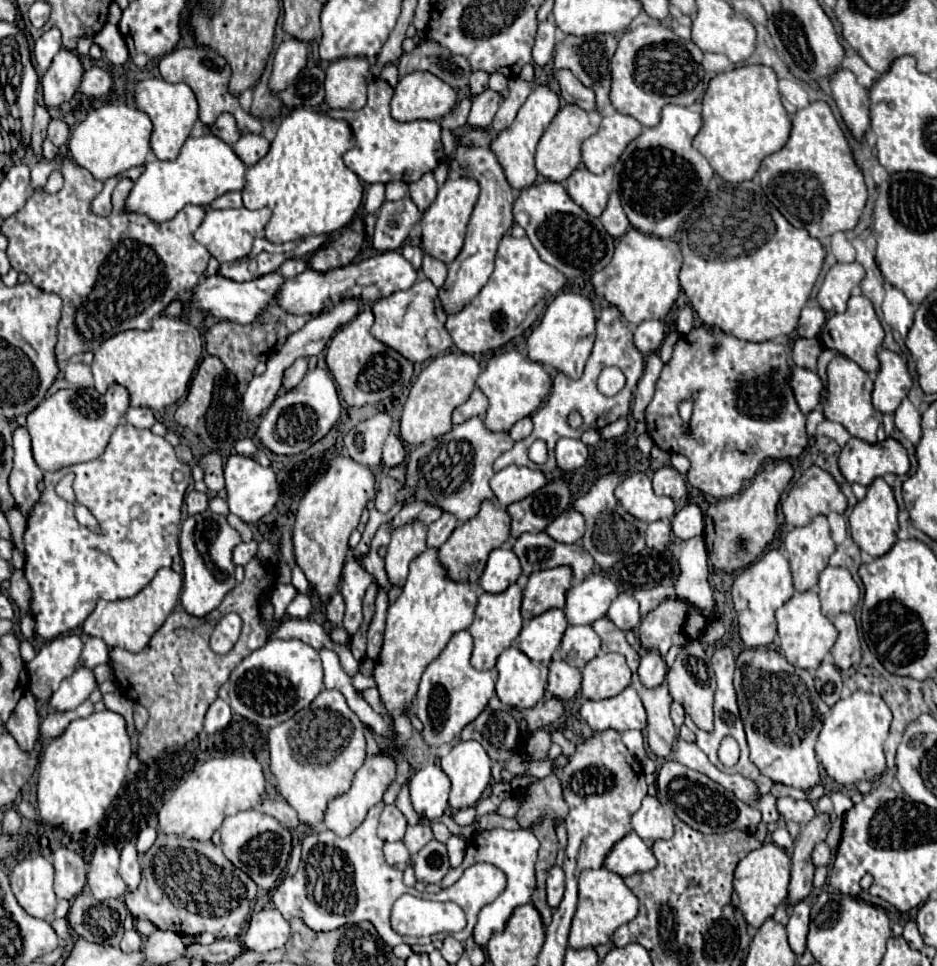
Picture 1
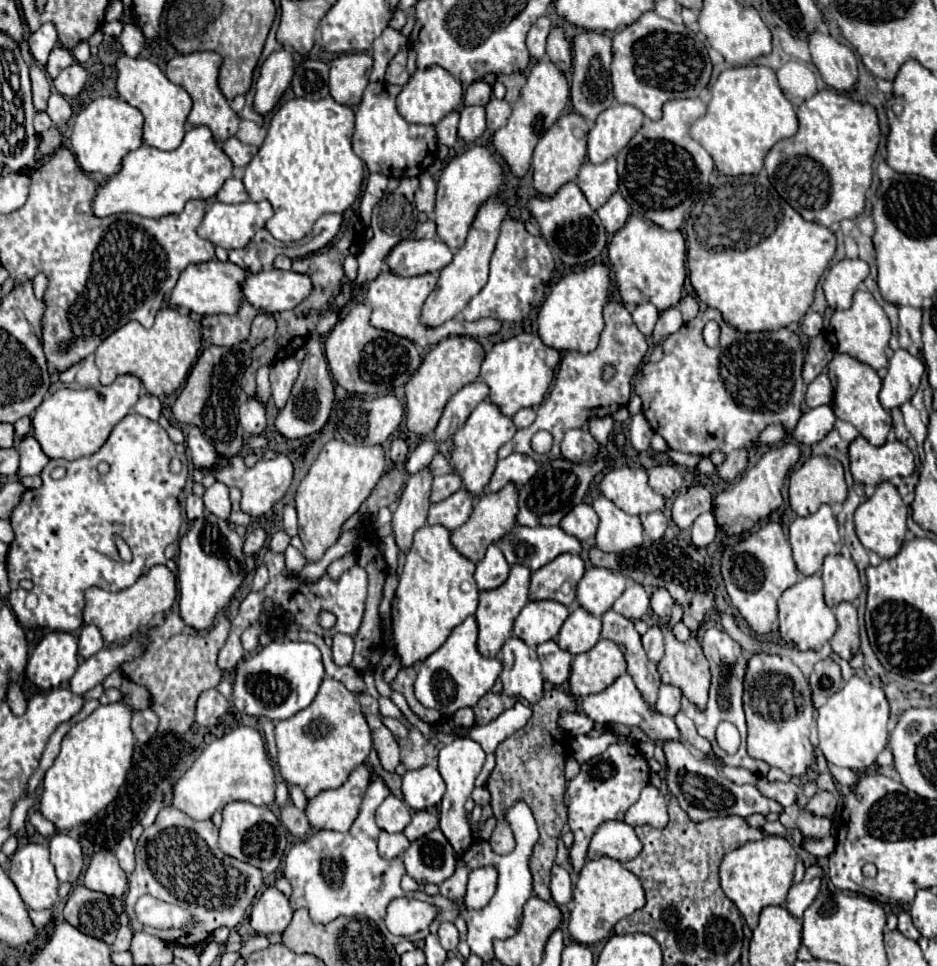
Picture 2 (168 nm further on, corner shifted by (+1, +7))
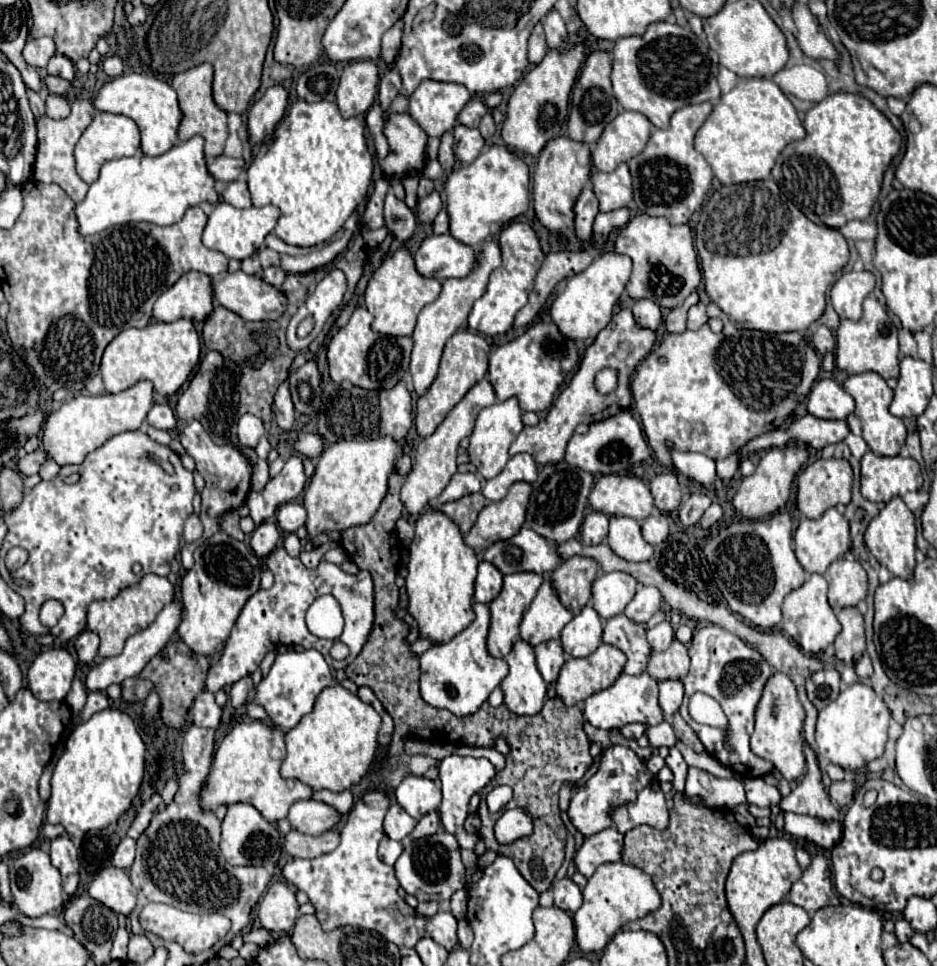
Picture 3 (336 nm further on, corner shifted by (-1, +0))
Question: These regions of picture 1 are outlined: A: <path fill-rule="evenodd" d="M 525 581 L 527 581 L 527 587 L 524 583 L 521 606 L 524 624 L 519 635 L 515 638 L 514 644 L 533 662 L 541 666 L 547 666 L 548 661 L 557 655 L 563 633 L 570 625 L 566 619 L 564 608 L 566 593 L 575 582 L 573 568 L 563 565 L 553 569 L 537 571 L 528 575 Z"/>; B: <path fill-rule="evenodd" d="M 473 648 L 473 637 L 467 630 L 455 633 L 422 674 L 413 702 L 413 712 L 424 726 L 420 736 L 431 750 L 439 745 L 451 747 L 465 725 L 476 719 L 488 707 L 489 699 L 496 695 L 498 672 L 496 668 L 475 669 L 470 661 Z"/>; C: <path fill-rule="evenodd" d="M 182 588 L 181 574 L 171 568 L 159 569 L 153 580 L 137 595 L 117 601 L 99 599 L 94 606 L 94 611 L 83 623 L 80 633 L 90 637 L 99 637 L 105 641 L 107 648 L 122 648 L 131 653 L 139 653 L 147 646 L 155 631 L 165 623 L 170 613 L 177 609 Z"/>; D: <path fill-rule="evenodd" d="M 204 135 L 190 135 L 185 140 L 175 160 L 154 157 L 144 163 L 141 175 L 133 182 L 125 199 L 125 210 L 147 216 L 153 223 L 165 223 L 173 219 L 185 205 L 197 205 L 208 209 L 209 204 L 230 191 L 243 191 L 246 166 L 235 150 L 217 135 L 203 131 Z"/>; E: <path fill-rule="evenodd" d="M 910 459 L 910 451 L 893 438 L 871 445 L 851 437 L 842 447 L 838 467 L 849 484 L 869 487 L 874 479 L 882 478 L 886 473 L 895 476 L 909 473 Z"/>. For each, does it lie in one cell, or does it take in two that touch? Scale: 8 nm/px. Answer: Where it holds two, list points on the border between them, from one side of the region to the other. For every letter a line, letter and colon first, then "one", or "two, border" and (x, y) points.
A: two, border (563, 610), (556, 607), (548, 608), (524, 622)
B: one
C: one
D: one
E: one

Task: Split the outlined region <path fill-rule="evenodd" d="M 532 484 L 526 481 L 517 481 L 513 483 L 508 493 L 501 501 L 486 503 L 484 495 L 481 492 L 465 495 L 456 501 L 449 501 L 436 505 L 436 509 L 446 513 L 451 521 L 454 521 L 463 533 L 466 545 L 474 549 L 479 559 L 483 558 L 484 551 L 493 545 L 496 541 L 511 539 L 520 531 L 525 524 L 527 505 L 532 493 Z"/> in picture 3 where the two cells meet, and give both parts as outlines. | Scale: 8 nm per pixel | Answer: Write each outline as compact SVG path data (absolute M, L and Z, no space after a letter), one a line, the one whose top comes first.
M526 481L513 483L501 501L486 503L474 526L463 534L466 545L474 549L479 559L484 551L496 541L511 539L525 524L527 505L532 493L532 484Z
M481 492L465 495L456 501L449 501L436 505L436 509L446 513L451 521L454 521L461 530L461 533L466 534L470 528L474 526L478 515L485 507L486 500Z

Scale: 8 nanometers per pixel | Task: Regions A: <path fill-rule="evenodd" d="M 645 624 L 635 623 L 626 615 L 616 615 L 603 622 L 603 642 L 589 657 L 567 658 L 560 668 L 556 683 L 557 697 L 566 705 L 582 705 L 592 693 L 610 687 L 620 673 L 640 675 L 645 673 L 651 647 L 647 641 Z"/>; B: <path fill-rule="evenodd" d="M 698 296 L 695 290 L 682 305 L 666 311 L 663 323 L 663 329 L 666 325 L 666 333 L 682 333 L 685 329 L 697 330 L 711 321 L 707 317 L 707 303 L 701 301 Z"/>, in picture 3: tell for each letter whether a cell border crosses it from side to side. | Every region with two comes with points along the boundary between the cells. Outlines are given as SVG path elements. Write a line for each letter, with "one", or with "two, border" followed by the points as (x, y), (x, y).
A: two, border (602, 642), (613, 644), (625, 656), (625, 663), (622, 667), (623, 671)
B: two, border (700, 301), (696, 302), (686, 313), (687, 328)

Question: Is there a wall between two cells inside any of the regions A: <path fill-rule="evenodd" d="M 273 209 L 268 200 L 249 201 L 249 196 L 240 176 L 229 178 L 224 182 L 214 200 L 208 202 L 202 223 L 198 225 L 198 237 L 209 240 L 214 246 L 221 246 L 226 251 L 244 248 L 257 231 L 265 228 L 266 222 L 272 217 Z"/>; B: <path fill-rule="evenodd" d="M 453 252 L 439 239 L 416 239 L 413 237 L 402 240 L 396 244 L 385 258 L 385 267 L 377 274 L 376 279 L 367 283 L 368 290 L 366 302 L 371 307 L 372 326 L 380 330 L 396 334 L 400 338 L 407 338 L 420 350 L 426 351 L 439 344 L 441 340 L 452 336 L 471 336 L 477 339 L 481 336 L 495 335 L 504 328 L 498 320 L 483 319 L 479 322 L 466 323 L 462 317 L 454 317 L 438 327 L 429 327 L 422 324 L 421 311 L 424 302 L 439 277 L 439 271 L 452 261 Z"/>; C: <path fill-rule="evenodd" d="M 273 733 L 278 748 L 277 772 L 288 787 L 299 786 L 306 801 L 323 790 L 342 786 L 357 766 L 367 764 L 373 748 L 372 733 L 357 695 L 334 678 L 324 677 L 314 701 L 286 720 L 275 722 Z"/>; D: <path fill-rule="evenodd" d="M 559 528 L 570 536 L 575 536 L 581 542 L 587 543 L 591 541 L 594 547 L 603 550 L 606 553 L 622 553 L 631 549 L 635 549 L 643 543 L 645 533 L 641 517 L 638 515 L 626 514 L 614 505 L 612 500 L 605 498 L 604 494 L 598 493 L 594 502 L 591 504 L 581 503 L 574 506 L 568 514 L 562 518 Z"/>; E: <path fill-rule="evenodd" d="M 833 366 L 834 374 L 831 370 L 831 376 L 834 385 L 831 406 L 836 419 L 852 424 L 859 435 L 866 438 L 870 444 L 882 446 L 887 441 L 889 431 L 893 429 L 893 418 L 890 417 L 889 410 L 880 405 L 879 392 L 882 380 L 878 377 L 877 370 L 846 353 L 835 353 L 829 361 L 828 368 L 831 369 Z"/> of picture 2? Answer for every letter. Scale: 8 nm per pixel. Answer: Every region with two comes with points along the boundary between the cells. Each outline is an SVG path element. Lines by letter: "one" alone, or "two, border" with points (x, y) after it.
A: two, border (214, 200), (229, 203), (248, 201)
B: two, border (384, 268), (404, 277), (428, 272), (438, 273)
C: one
D: two, border (591, 505), (598, 519), (591, 540)
E: one

